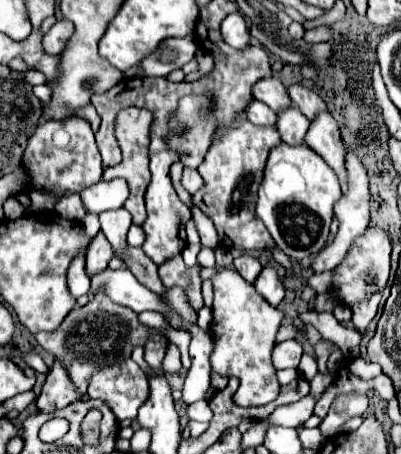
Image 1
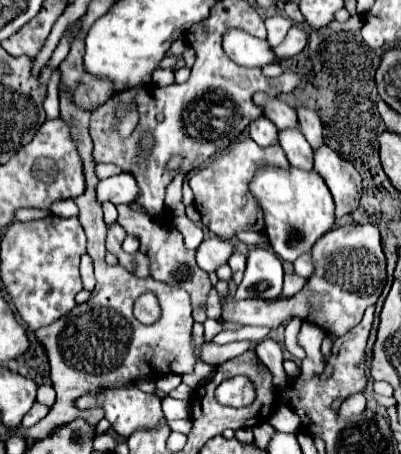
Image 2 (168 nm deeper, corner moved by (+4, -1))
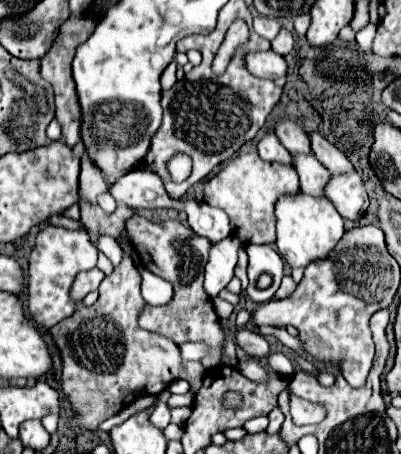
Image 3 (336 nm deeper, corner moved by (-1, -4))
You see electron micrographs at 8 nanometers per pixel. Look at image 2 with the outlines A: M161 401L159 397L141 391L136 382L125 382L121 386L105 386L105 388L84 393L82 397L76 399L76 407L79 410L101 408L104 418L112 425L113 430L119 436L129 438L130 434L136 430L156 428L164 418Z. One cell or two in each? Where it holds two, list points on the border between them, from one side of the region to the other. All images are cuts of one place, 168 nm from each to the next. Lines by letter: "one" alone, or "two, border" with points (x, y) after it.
A: one

